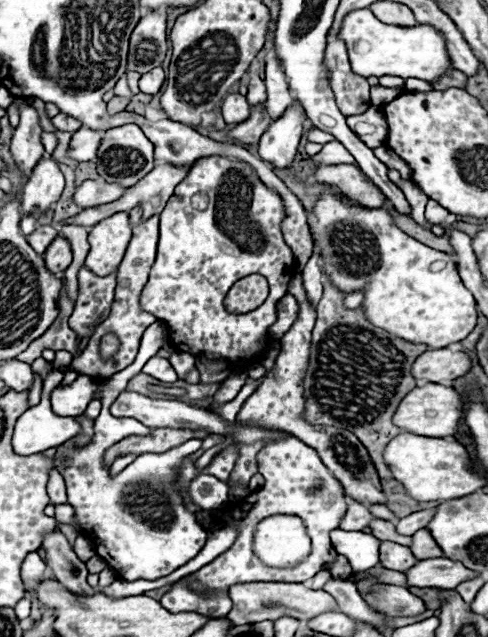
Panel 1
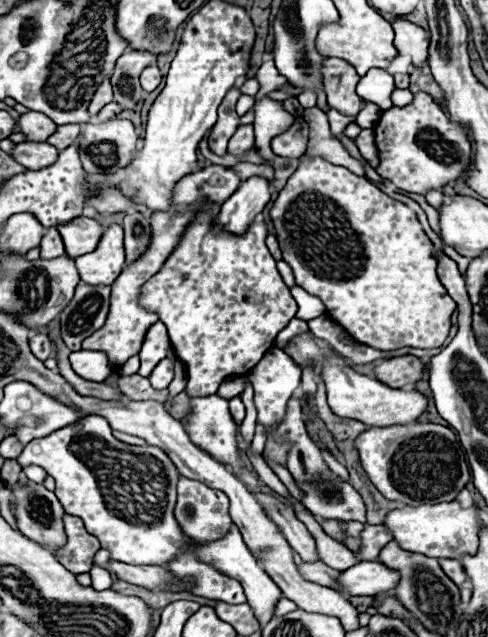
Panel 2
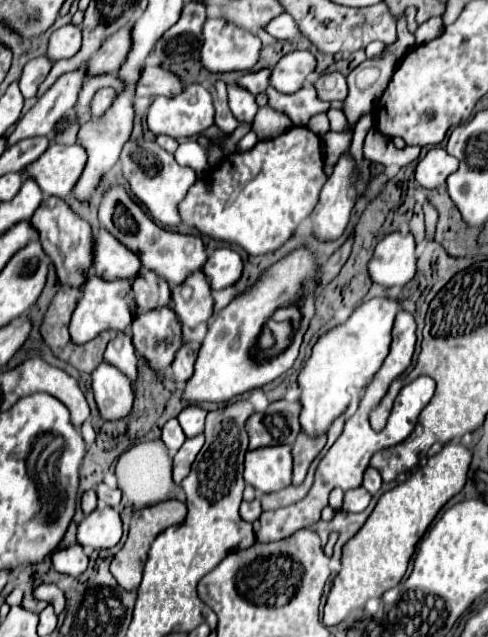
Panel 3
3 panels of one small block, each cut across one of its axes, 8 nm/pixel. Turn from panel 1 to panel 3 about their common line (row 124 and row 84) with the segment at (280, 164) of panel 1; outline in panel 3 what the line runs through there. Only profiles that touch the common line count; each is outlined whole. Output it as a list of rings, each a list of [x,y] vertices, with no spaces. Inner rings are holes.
[[[290,52],[272,68],[270,86],[274,86],[282,94],[292,94],[304,86],[304,80],[310,72],[314,72],[316,60],[310,52]]]

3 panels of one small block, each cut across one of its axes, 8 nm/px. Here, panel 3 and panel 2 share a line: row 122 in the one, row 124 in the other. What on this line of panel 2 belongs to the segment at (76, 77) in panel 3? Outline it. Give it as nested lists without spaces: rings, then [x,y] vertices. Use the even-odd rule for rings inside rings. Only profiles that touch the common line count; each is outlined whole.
[[[26,112],[18,118],[18,130],[26,136],[26,140],[48,140],[56,132],[56,124],[48,118],[42,116],[42,112]]]

